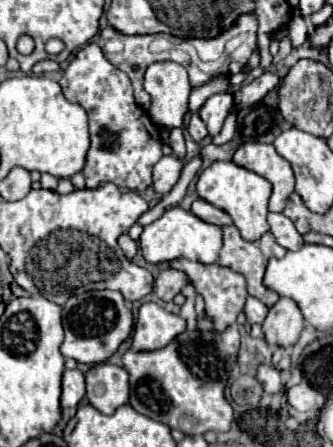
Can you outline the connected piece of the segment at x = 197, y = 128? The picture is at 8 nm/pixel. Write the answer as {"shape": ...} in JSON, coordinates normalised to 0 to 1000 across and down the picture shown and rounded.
{"shape":[[[574,257],[574,275],[568,275],[562,293],[568,293],[568,302],[574,302],[580,315],[604,315],[604,311],[616,311],[628,302],[628,293],[610,280],[610,271],[604,271],[598,257]]]}

